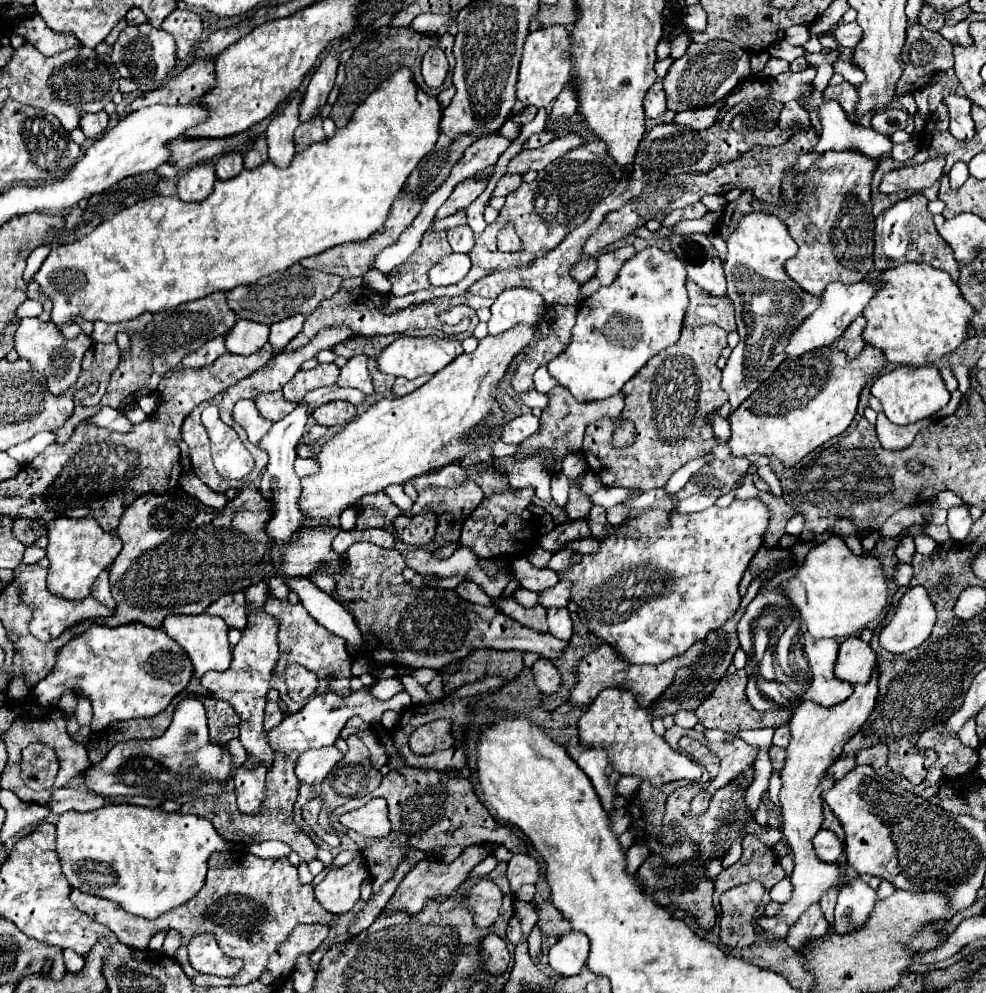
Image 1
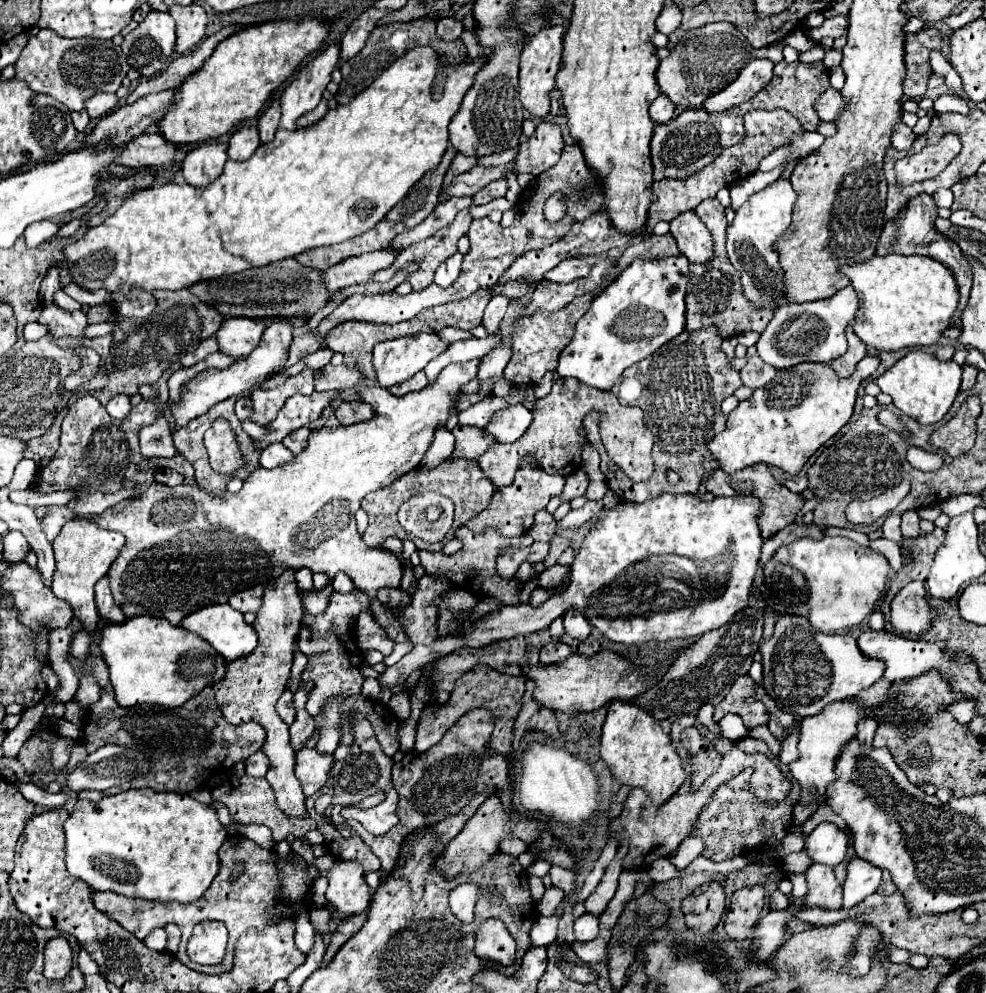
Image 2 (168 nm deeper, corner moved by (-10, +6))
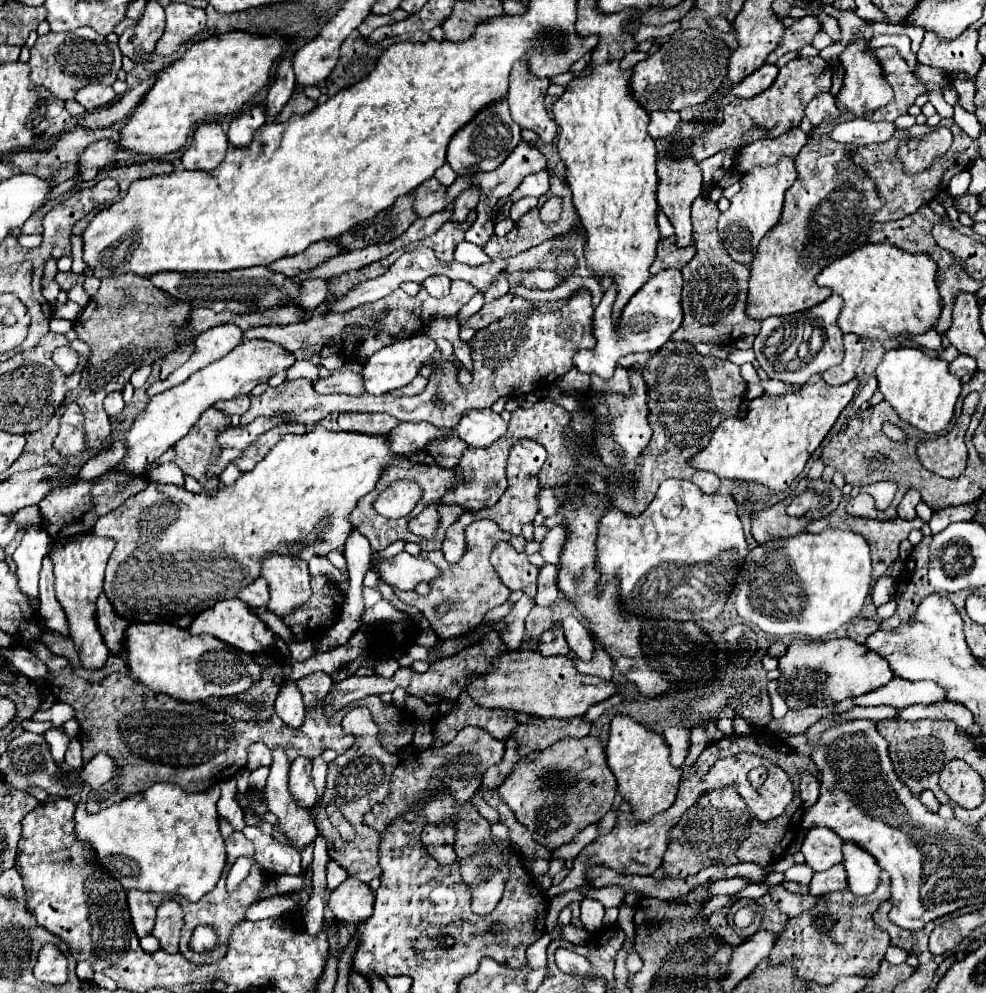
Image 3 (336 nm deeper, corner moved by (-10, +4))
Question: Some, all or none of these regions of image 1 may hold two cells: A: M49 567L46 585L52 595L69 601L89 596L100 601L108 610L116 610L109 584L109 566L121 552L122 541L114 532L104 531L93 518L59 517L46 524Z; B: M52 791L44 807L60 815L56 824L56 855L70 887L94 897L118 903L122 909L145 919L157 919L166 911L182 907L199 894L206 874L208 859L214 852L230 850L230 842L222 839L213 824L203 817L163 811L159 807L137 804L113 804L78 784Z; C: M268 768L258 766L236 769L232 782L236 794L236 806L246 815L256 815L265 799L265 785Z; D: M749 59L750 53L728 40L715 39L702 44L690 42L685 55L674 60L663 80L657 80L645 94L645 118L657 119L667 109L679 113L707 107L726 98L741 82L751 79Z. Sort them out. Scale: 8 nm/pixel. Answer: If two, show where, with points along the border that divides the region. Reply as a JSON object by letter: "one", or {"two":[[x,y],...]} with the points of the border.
{"A":{"two":[[107,570],[104,569],[96,577],[90,587],[90,595]]},"B":{"two":[[108,803],[88,811],[69,809],[60,815]]},"C":"one","D":{"two":[[662,80],[661,85],[664,90],[667,108]]}}

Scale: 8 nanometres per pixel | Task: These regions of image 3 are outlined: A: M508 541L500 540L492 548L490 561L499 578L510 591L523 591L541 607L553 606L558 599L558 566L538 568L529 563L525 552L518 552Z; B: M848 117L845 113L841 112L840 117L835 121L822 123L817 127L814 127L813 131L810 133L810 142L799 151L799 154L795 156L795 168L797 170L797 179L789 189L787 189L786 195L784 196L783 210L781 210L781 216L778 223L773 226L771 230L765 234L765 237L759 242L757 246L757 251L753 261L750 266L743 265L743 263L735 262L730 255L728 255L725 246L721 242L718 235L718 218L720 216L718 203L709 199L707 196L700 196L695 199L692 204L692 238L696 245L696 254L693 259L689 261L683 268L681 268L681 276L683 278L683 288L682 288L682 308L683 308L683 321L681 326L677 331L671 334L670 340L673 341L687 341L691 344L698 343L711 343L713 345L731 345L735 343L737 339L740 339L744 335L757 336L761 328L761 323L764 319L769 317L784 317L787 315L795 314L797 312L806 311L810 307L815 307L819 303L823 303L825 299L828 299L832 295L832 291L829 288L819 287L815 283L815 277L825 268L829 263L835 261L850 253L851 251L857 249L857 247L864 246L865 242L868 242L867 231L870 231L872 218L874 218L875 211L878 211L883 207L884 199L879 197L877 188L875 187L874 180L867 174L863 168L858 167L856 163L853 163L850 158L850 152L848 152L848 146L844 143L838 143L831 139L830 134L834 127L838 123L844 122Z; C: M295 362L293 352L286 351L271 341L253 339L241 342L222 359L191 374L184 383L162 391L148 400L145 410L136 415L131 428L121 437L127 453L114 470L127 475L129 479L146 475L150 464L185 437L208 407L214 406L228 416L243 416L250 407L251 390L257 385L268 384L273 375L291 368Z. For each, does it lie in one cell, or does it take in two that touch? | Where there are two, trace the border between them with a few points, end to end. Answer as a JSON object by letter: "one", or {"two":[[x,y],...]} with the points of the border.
{"A":{"two":[[539,568],[536,575],[537,591],[534,599]]},"B":{"two":[[749,267],[744,311],[754,320],[761,322]]},"C":{"two":[[249,394],[241,393],[232,398],[218,401],[214,405]]}}

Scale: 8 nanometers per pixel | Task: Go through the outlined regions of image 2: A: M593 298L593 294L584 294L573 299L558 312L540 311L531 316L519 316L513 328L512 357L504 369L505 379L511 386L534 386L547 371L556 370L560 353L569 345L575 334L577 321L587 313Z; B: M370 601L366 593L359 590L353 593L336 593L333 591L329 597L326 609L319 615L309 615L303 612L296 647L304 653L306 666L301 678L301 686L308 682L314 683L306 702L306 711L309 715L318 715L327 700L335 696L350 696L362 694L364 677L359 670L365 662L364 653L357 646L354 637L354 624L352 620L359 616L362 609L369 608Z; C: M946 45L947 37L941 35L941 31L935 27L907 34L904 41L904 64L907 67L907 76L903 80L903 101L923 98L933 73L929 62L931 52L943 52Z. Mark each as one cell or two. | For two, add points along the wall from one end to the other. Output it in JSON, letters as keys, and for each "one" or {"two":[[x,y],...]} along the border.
{"A":"one","B":"one","C":"one"}

